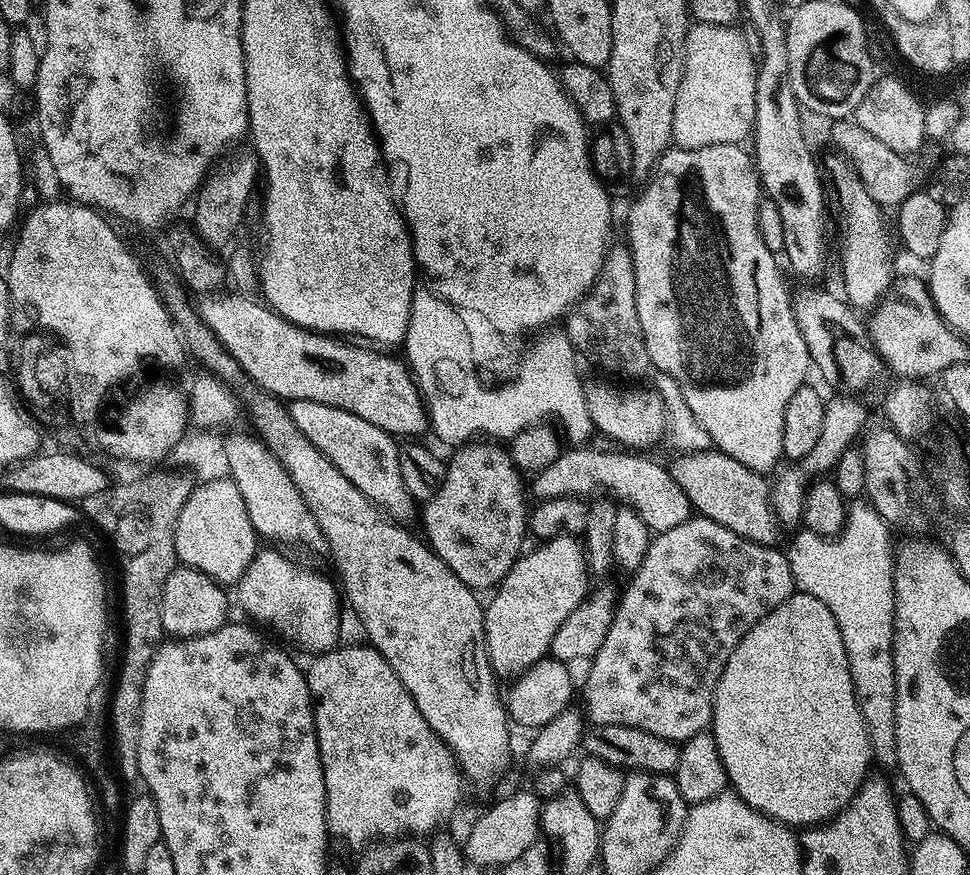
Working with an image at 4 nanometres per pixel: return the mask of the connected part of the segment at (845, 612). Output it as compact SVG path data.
M856 502L848 508L848 517L844 523L844 528L838 535L819 536L807 530L800 530L795 533L796 537L792 540L792 545L786 548L786 555L790 562L790 574L792 575L792 583L799 591L810 594L810 598L818 598L822 602L826 602L830 614L834 614L834 622L838 622L838 630L842 634L842 646L846 646L846 658L850 666L850 678L854 682L854 690L856 691L856 700L860 703L860 709L864 715L864 721L868 727L870 734L870 746L872 754L877 765L881 764L884 768L890 770L896 768L896 735L894 734L894 694L896 687L894 686L894 656L892 654L892 631L894 630L894 606L896 599L894 598L894 574L896 573L896 557L894 555L894 540L892 544L893 533L890 526L885 522L878 513L876 513L871 504L867 502Z

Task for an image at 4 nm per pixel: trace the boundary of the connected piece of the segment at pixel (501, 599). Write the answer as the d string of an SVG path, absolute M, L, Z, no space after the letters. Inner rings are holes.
M575 535L556 536L537 543L533 552L525 551L510 566L510 570L491 593L492 601L487 601L484 609L484 641L488 651L488 661L493 672L501 681L511 682L521 676L534 662L545 659L551 653L554 634L558 626L578 610L584 597L590 591L590 573L584 557L584 545Z

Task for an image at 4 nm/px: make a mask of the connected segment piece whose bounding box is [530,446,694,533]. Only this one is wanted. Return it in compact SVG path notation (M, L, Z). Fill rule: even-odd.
M592 446L568 447L565 447L563 451L561 451L558 458L554 458L554 462L550 462L550 466L546 466L546 470L535 473L535 475L531 477L532 484L530 480L530 492L531 495L533 492L533 494L537 496L537 501L560 499L563 496L592 498L599 493L596 492L599 488L605 488L605 490L609 492L605 493L607 493L613 501L635 510L638 514L638 518L640 518L644 525L653 533L674 530L674 526L682 526L682 522L693 519L694 509L690 498L686 498L686 490L682 490L682 486L678 486L678 482L674 482L671 471L669 471L665 465L663 468L658 461L651 460L648 454L637 454L632 450L595 452L594 449L588 448Z

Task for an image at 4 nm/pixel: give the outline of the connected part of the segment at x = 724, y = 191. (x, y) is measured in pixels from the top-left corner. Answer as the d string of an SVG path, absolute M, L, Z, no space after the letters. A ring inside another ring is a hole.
M722 144L702 146L700 149L684 149L677 146L669 147L667 152L660 155L660 161L656 163L650 175L647 177L644 189L640 192L640 197L632 204L632 209L628 212L628 241L626 247L628 253L632 256L634 262L634 290L636 291L636 305L638 306L638 322L642 326L642 338L646 342L646 350L648 351L648 359L651 367L657 373L674 378L674 382L678 382L678 386L682 390L682 398L686 402L686 406L690 406L690 414L694 414L696 421L702 426L702 430L706 430L706 434L710 434L713 445L719 451L730 454L730 458L734 458L738 462L742 462L742 466L746 466L750 470L761 474L768 474L768 471L775 466L779 460L782 460L784 451L782 450L782 422L786 418L786 402L790 402L790 398L794 395L794 390L805 387L804 380L810 373L810 361L808 359L808 351L806 350L806 342L802 338L802 330L798 330L798 322L794 318L792 310L792 296L790 288L784 285L784 280L780 277L780 268L776 265L777 257L770 250L766 250L766 242L762 242L762 234L758 234L758 206L762 199L762 189L760 187L760 177L756 171L756 165L753 157L747 151L743 152L740 144Z

